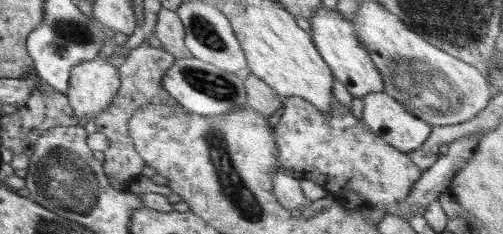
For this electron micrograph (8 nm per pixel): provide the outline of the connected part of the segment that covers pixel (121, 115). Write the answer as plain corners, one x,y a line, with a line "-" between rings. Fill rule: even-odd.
142,42
135,49
126,52
125,57
117,65
121,86
108,106
108,109
98,113
93,121
96,130
103,133
111,143
111,147
104,151
103,170
111,183
119,183
127,187
141,175
145,161
136,153
132,138
128,135
128,121
132,119
135,111
146,104
164,104
168,107
182,108
163,87
162,78
167,69
174,63
175,57
164,48
151,47

